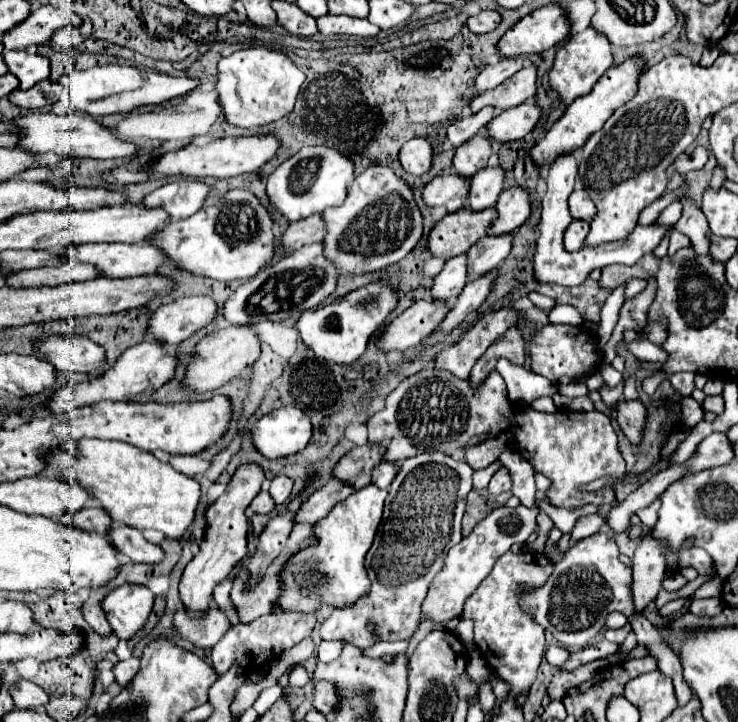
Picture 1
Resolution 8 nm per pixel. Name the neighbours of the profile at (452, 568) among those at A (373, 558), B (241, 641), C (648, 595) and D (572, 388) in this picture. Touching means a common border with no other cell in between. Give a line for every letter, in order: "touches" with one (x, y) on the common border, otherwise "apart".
A: touches (436, 575)
B: apart
C: apart
D: apart

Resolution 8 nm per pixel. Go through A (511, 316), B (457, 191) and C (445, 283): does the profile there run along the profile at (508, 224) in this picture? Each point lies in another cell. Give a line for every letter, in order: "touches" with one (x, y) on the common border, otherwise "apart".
A: apart
B: apart
C: apart

